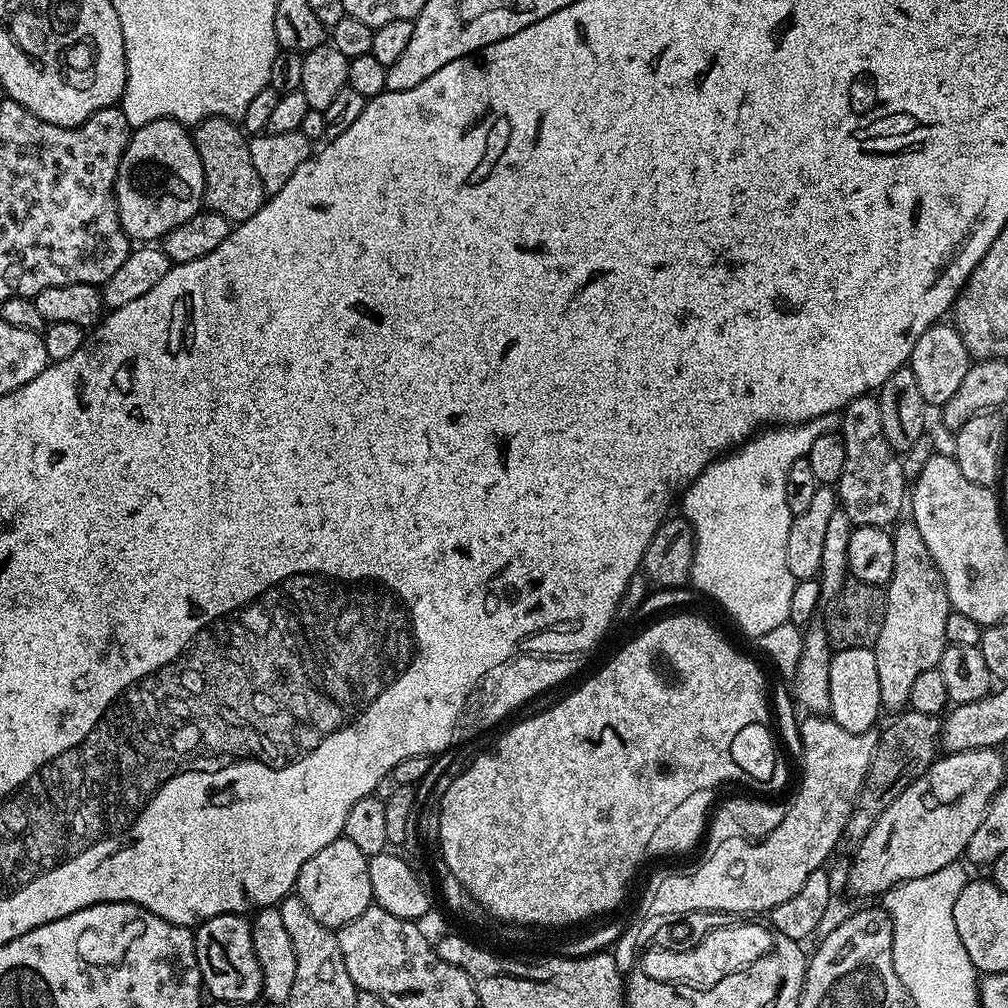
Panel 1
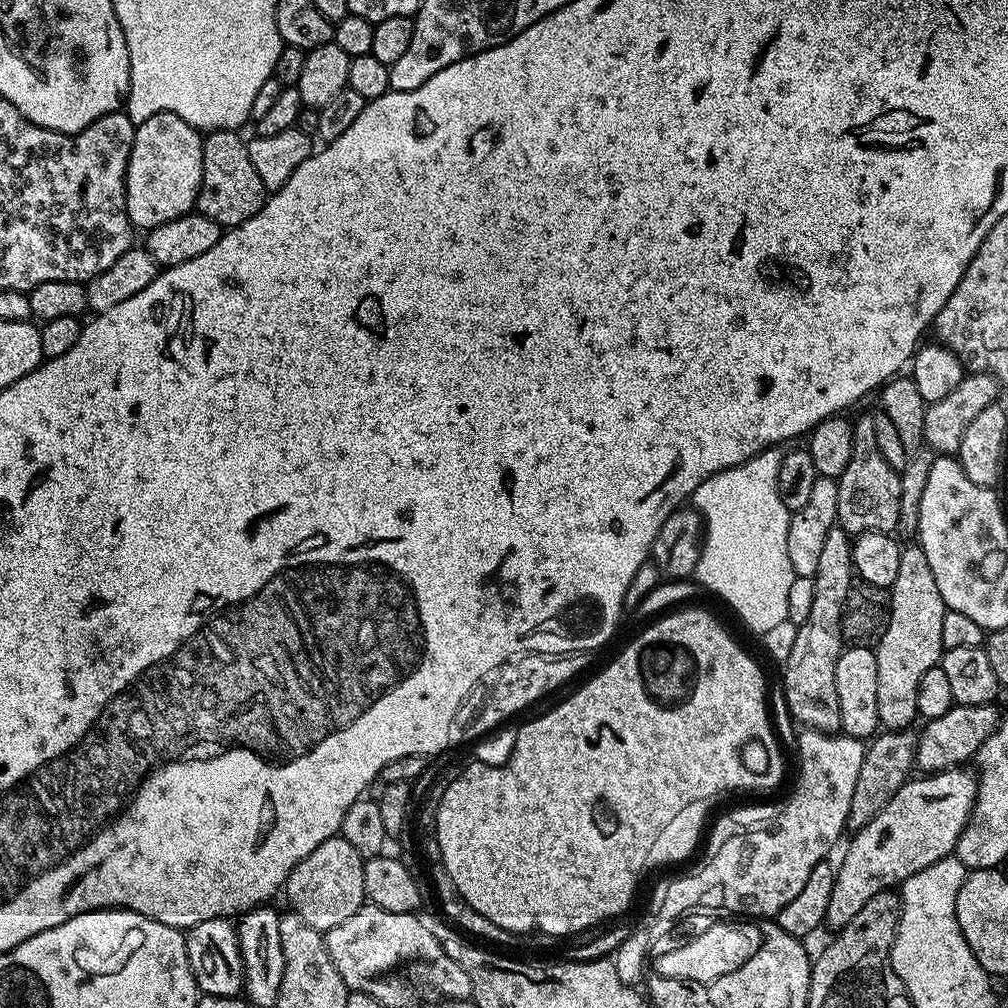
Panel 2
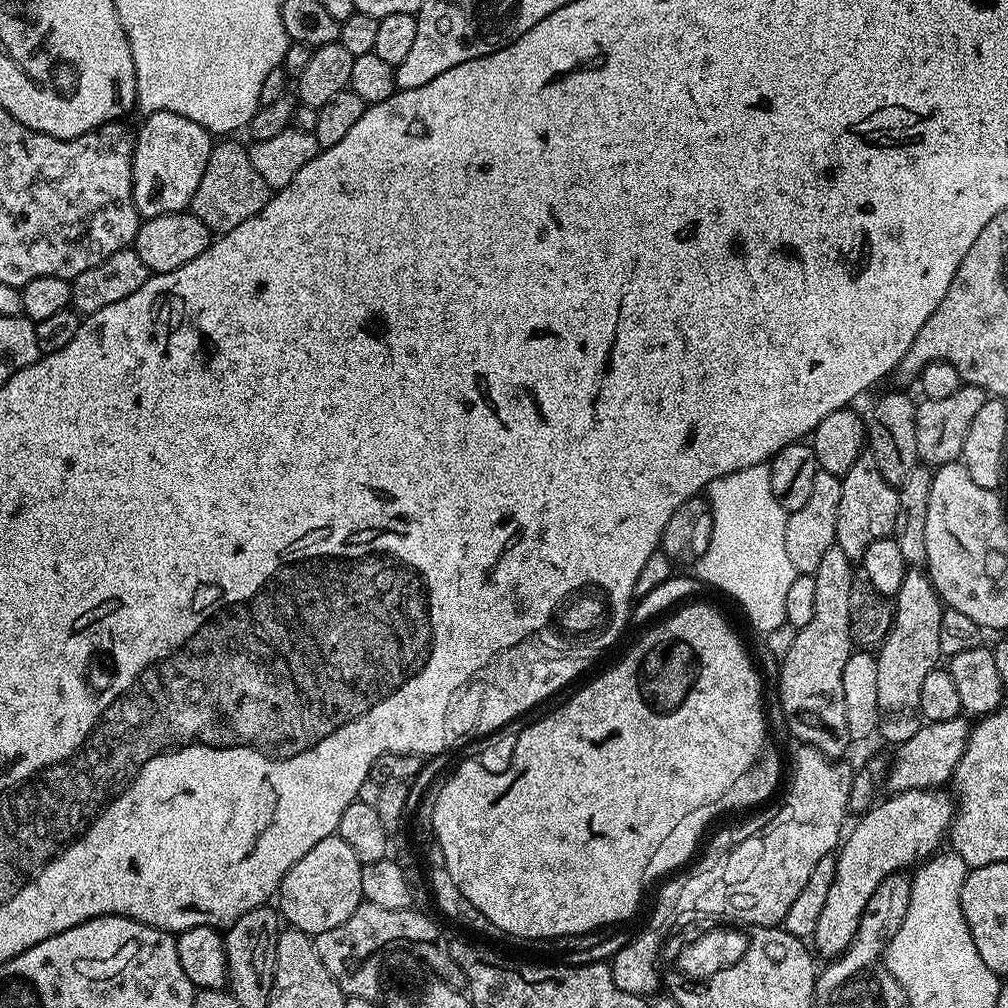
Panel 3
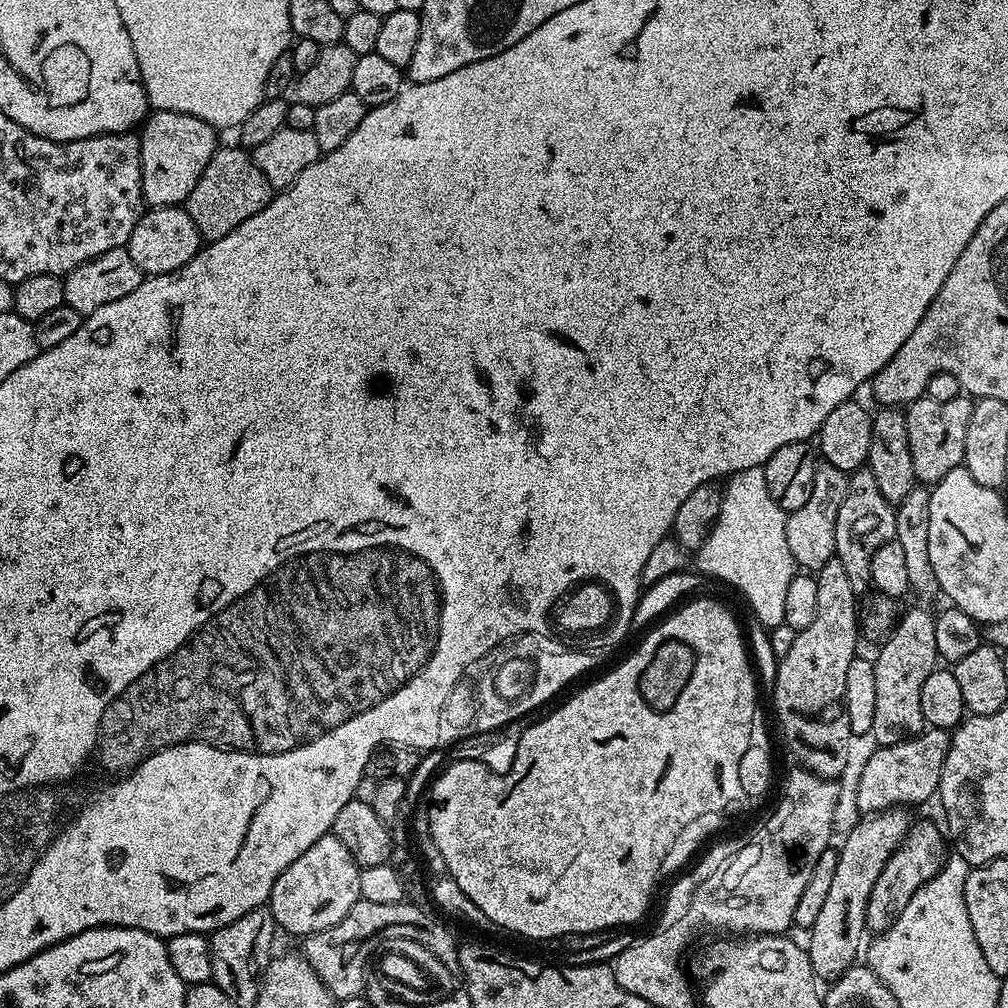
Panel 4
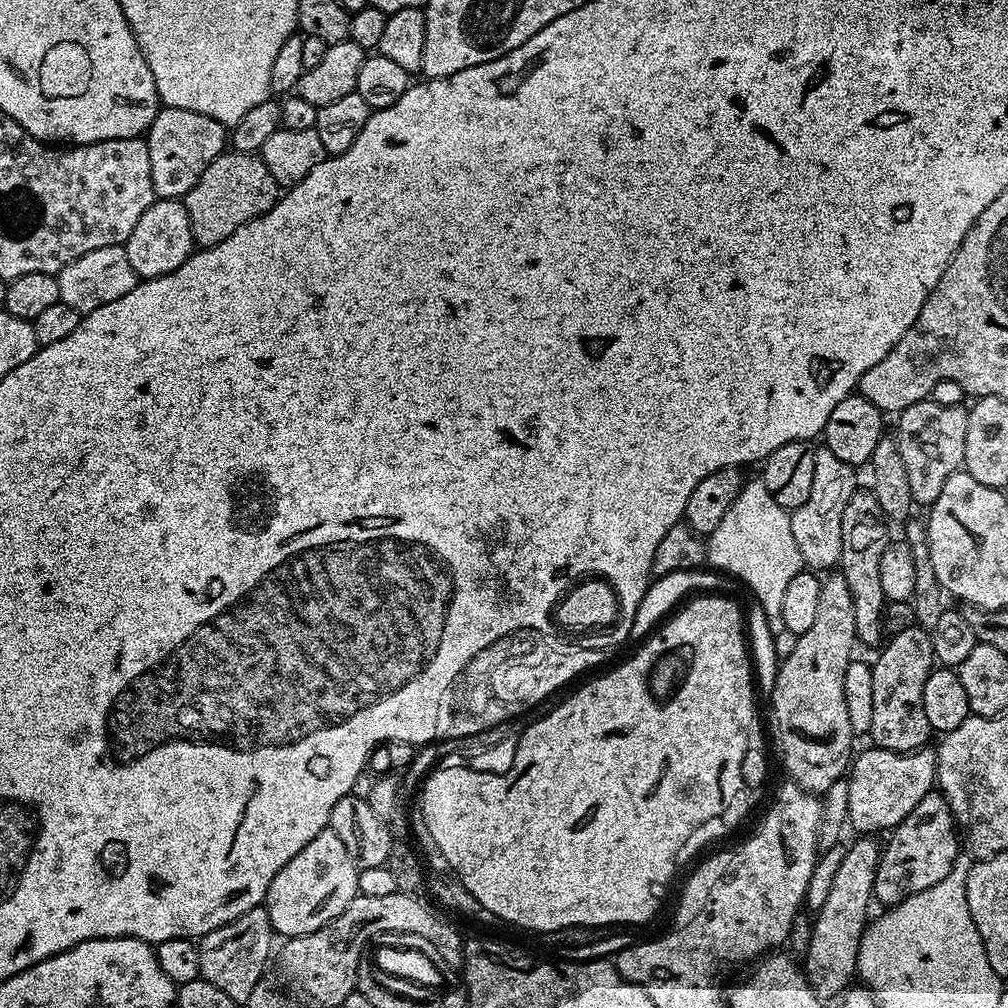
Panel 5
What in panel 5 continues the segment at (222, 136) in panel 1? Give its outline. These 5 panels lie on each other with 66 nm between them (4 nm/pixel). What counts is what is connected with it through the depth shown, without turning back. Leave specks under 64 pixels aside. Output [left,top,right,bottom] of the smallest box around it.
[182,150,282,248]

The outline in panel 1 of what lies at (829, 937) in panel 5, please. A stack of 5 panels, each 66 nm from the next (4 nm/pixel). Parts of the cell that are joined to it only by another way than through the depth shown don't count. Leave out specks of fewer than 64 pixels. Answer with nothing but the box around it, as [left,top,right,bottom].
[848,748,1005,897]

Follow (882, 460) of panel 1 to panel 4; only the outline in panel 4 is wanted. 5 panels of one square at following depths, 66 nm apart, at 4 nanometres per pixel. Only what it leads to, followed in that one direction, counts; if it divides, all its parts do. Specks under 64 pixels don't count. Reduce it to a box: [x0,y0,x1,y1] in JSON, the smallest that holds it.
[834,470,896,594]

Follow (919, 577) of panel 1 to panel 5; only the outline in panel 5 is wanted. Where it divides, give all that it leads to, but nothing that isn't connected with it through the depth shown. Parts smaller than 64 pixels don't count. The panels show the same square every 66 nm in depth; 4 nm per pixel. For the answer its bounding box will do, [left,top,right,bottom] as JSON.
[870,626,934,752]

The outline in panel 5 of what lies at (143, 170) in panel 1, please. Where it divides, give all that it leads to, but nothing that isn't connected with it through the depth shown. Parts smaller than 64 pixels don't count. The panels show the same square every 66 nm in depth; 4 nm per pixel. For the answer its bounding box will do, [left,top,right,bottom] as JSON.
[146,107,230,200]

